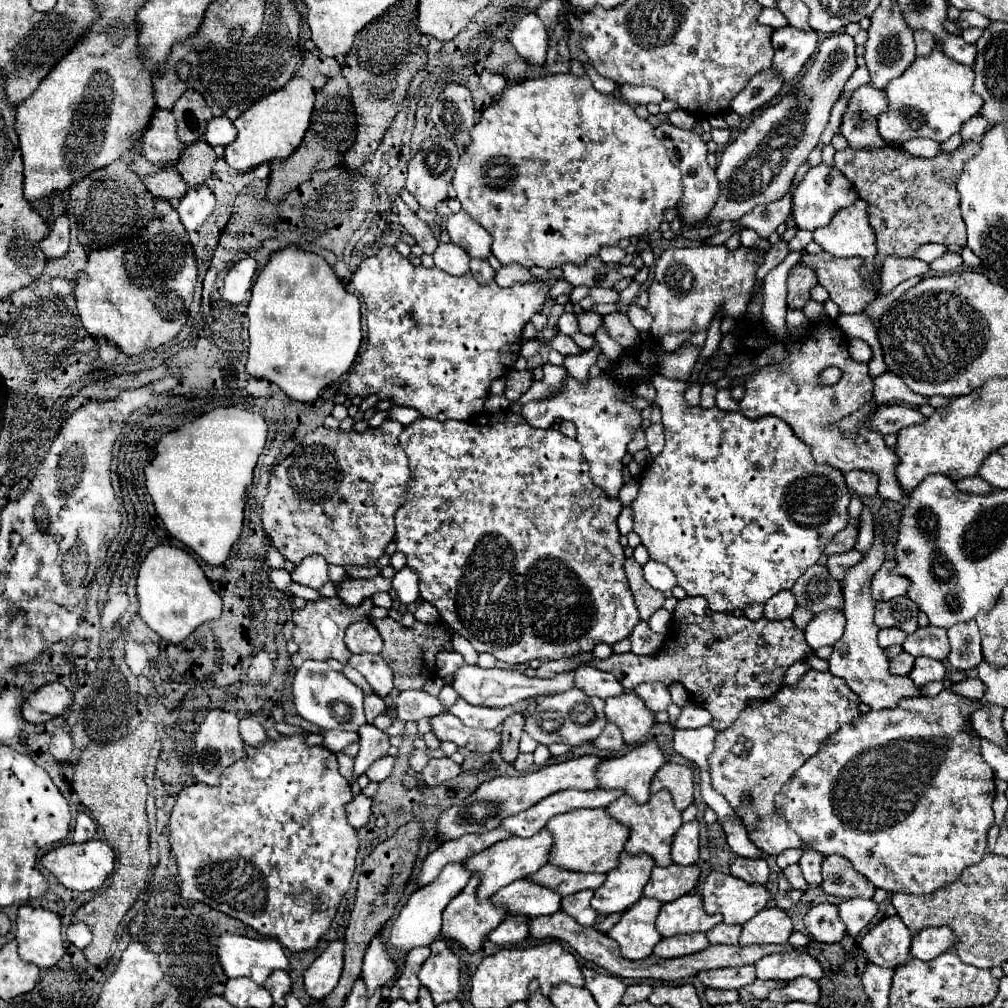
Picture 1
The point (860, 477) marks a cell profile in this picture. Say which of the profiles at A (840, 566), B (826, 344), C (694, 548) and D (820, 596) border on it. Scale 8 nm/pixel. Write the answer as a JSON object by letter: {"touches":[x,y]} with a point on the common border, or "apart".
{"A":"apart","B":{"touches":[867,471]},"C":{"touches":[845,481]},"D":"apart"}

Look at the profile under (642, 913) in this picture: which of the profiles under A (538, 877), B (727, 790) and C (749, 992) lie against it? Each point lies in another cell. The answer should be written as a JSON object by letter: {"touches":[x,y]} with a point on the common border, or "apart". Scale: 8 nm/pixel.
{"A":"apart","B":"apart","C":"apart"}

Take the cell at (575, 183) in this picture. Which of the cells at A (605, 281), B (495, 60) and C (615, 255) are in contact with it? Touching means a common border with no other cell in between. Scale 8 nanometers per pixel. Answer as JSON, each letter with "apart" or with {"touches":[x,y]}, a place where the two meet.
{"A":{"touches":[578,263]},"B":{"touches":[516,82]},"C":{"touches":[606,245]}}

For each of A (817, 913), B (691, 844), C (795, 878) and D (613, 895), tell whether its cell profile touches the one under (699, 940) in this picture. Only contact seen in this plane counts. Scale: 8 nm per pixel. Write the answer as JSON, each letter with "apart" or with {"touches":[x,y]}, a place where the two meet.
{"A":"apart","B":"apart","C":"apart","D":"apart"}

